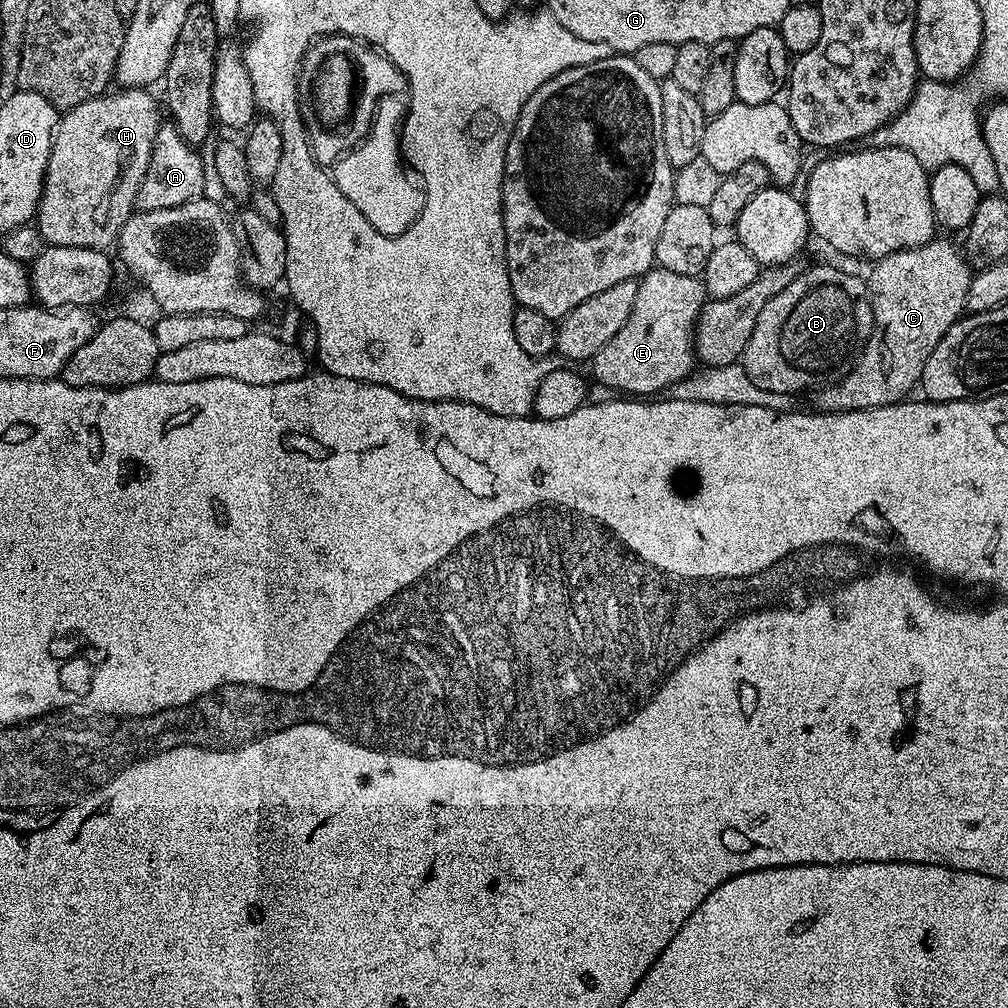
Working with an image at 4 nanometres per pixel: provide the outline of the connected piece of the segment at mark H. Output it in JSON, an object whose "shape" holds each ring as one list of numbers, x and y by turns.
{"shape":[[121,87,120,92,115,90,109,91,102,96,95,96,86,102,82,102,78,106,67,109,59,117,56,132,52,135,52,149,50,150,50,162,46,166,46,174,44,175,44,185,42,186,42,194,40,195,40,204,36,208,34,217,34,226,42,234,45,245,48,246,82,246,83,248,99,248,108,250,119,241,120,231,136,208,136,195,142,186,142,182,146,178,146,170,150,166,150,158,152,157,152,146,156,142,156,135,162,123,162,108,156,100,151,96,147,87,142,88,126,88]]}

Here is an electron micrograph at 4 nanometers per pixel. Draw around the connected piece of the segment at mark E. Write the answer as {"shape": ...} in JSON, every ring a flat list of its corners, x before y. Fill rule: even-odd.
{"shape":[[653,266,638,281,638,298,634,298,634,310,630,310,626,326,592,357,591,379,616,394,652,398,663,393,663,388,671,389,679,380,693,375,698,364,694,347,696,319,705,303,700,276,674,274,674,270]]}

